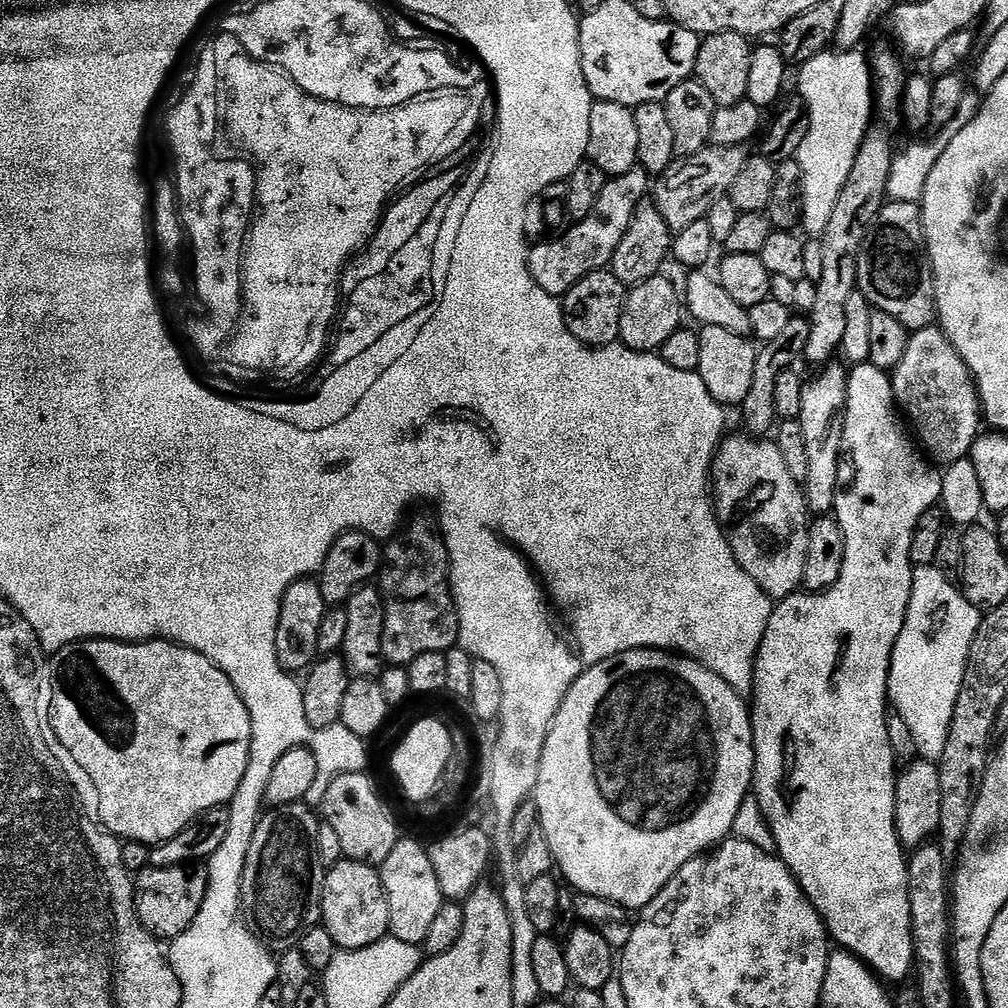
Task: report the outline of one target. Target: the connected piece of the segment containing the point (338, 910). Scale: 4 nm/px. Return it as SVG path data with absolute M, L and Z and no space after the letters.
M343 859L327 869L322 894L322 925L333 938L337 949L358 950L389 935L388 903L380 873L371 864Z

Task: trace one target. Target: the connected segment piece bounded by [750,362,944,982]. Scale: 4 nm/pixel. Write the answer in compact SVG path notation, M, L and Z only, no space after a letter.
M865 362L855 365L849 371L848 401L844 407L843 417L844 442L840 461L840 487L836 493L834 509L834 519L840 524L844 535L842 574L836 585L826 589L825 592L788 596L773 607L772 617L766 626L766 634L762 634L762 642L756 655L756 669L750 697L752 733L756 751L756 768L752 772L752 786L756 800L762 806L762 814L774 834L776 852L784 865L796 876L806 898L818 910L829 937L835 943L837 940L840 943L837 945L843 951L851 952L863 964L868 965L881 981L889 982L888 980L904 980L907 976L909 979L913 975L916 944L912 940L912 911L908 893L906 849L900 844L894 818L898 765L890 750L890 734L886 734L886 718L890 714L888 667L892 661L892 651L898 642L898 634L904 625L906 610L910 602L914 567L910 558L912 535L918 526L918 518L922 518L922 514L926 514L931 508L940 504L944 478L941 469L926 459L925 453L921 451L917 441L910 435L909 429L902 423L898 415L896 395L892 392L892 377L889 373L878 370L878 366Z

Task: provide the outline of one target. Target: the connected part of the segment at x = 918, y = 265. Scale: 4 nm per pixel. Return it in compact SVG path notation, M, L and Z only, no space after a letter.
M901 200L885 203L880 209L880 213L872 219L872 224L868 227L866 238L860 247L860 253L856 256L856 286L858 291L868 300L869 305L875 311L890 314L890 318L898 318L902 326L907 328L909 333L917 332L929 327L936 320L936 295L932 289L932 269L928 267L928 253L924 247L924 226L922 223L922 208L919 203L907 204Z

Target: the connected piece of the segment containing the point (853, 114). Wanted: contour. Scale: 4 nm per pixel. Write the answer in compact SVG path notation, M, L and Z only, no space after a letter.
M829 50L810 58L798 68L798 94L808 107L808 129L794 159L799 162L802 174L802 228L812 238L823 237L826 222L830 222L830 213L834 211L834 202L838 202L838 194L842 194L846 178L850 178L850 166L854 166L858 146L862 146L862 138L868 133L868 125L874 120L872 70L869 57L862 53L860 50Z

